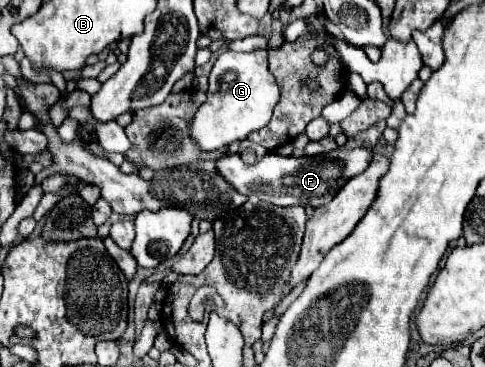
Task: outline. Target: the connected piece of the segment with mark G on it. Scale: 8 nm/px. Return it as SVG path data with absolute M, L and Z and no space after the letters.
M225 50L215 60L209 74L207 102L197 110L191 122L191 136L203 152L245 140L249 132L263 128L271 120L273 108L279 102L280 90L267 61L267 50L255 50L247 54Z

